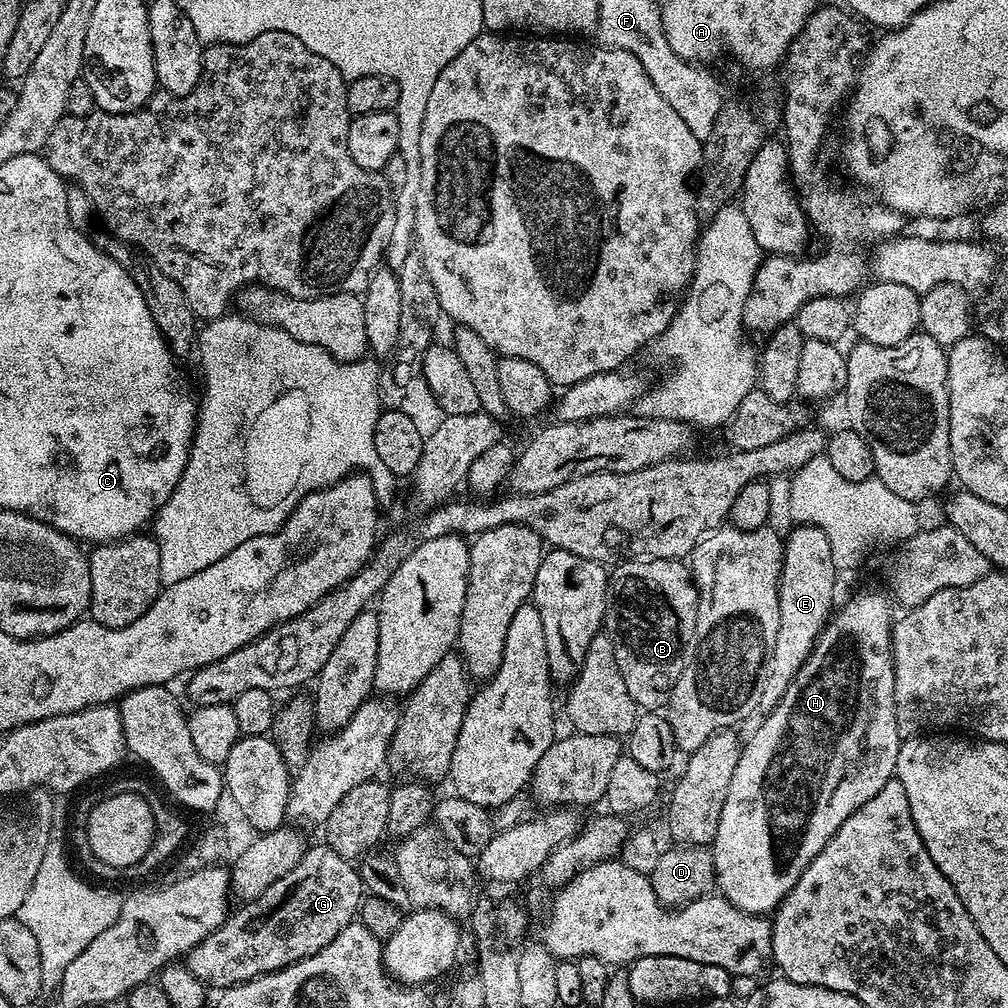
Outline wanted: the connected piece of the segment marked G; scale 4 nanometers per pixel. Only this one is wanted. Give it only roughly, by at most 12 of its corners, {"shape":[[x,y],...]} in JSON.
{"shape":[[319,843],[186,963],[209,989],[282,970],[354,923],[357,865]]}

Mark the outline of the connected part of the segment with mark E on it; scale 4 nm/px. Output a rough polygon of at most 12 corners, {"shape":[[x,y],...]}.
{"shape":[[813,524],[787,533],[780,625],[759,711],[774,711],[831,621],[838,569]]}

